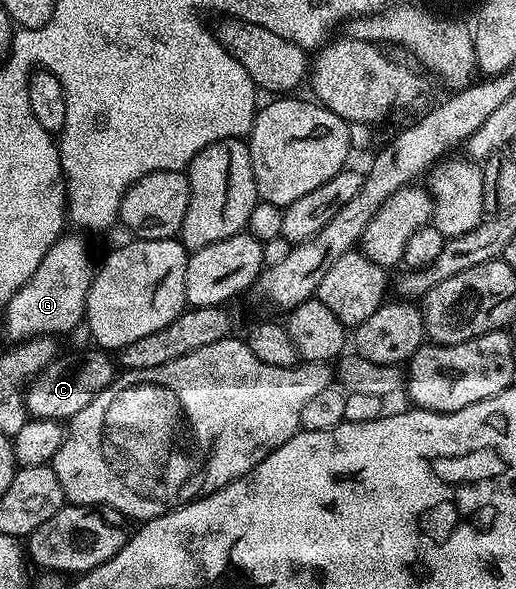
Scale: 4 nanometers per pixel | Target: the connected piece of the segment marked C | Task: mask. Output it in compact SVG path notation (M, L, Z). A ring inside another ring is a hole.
M99 347L91 348L84 349L81 353L68 353L65 357L64 354L57 356L56 360L32 381L26 394L28 411L32 417L67 422L74 415L78 415L78 411L82 411L82 407L86 407L86 403L90 403L94 395L106 391L106 387L110 387L110 383L116 380L117 362L113 358L112 362L108 358L111 356L105 350Z

